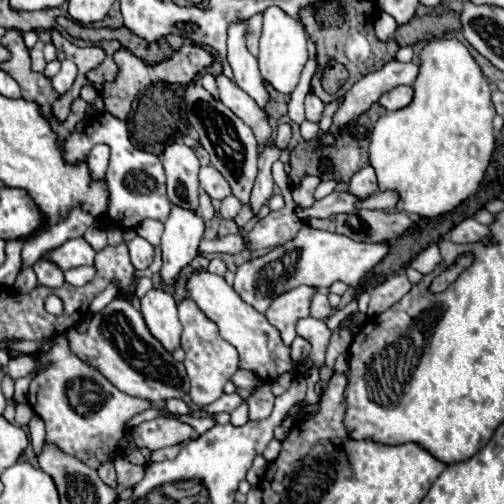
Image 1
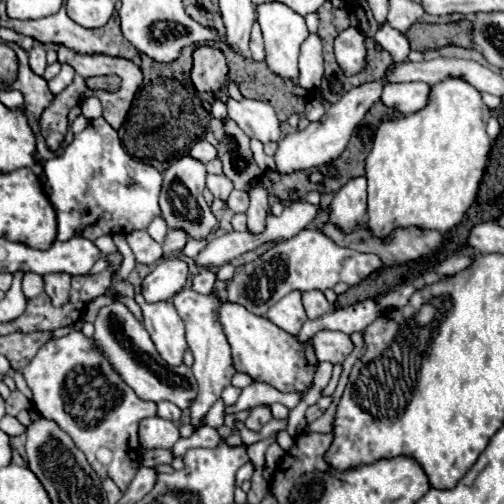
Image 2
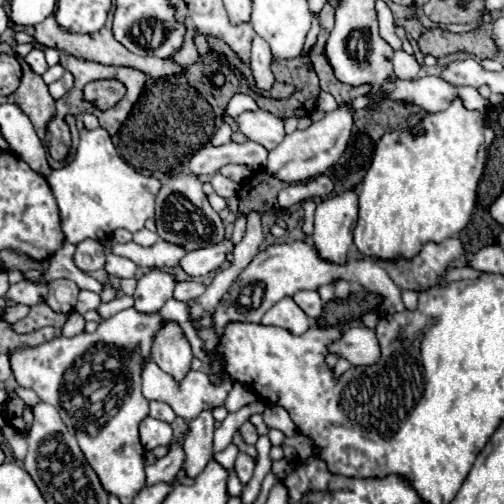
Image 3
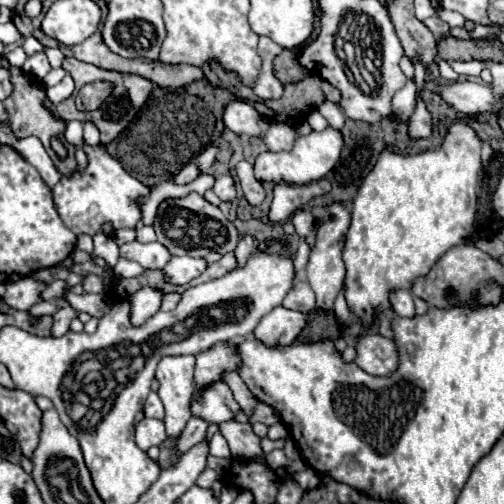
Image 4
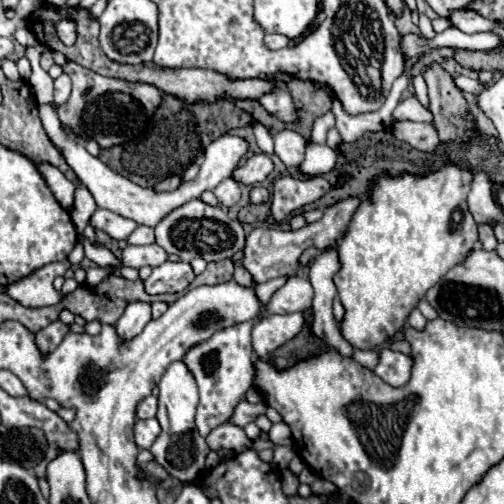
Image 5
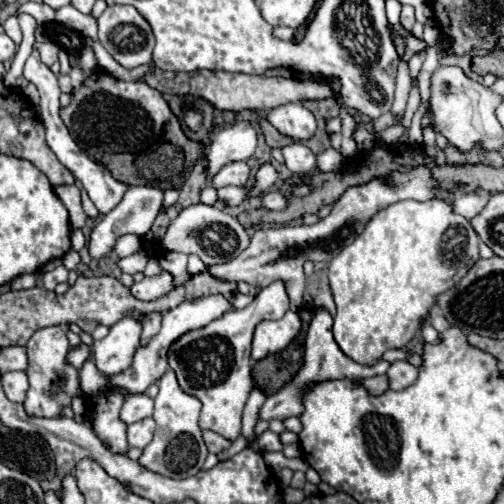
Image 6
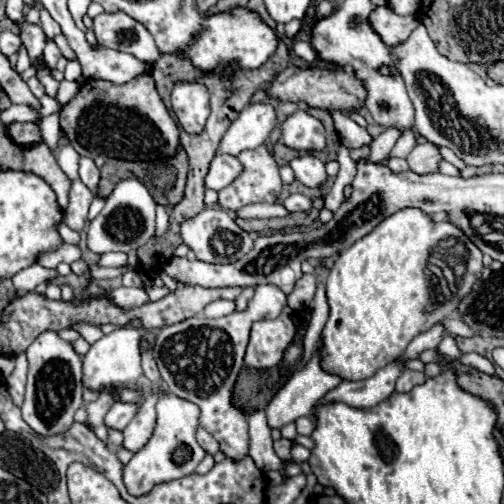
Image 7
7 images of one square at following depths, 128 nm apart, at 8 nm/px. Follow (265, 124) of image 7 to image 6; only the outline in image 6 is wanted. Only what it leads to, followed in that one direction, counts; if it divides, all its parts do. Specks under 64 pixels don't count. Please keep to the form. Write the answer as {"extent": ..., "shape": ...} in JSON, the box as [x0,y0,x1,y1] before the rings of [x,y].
{"extent":[204,122,256,180],"shape":[[[234,122],[218,130],[218,134],[212,134],[212,144],[208,144],[204,158],[208,160],[208,180],[224,168],[224,164],[236,162],[236,160],[248,160],[256,150],[256,130],[248,122]]]}

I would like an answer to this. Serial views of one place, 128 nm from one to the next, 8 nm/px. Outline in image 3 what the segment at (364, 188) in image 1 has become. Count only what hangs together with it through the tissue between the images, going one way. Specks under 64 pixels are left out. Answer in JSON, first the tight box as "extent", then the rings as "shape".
{"extent":[314,190,358,262],"shape":[[[346,190],[340,196],[326,198],[316,208],[314,246],[320,256],[332,262],[346,262],[352,248],[352,232],[358,220],[358,192]]]}

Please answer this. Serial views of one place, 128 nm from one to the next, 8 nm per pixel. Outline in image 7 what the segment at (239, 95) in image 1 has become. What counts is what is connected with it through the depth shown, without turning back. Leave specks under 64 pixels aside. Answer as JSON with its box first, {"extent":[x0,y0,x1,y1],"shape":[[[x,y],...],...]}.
{"extent":[290,154,328,188],"shape":[[[312,154],[296,156],[290,162],[290,168],[294,170],[296,180],[300,180],[304,186],[310,186],[310,188],[322,186],[326,182],[326,176],[328,176],[326,170],[324,170],[324,164]]]}

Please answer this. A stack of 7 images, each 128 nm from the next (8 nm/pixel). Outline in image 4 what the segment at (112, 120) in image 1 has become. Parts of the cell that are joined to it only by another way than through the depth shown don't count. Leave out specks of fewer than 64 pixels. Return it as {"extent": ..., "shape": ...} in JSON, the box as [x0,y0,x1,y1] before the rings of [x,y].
{"extent":[52,144,152,236],"shape":[[[84,144],[82,146],[88,156],[86,170],[74,170],[72,176],[60,178],[60,182],[52,188],[54,204],[58,208],[58,214],[66,228],[70,228],[76,236],[80,234],[98,234],[102,232],[104,224],[112,224],[114,230],[120,228],[136,228],[140,222],[140,202],[138,198],[148,196],[152,190],[150,186],[144,186],[140,180],[136,180],[132,174],[128,174],[122,164],[112,158],[106,150],[106,146],[96,144]]]}

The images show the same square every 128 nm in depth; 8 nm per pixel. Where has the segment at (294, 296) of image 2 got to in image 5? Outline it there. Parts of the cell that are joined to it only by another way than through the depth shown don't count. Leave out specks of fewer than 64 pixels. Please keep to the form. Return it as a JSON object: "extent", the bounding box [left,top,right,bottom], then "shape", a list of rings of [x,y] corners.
{"extent":[252,312,304,358],"shape":[[[300,312],[292,314],[266,314],[252,328],[252,344],[254,352],[262,358],[268,358],[276,348],[292,340],[304,324],[304,316]]]}

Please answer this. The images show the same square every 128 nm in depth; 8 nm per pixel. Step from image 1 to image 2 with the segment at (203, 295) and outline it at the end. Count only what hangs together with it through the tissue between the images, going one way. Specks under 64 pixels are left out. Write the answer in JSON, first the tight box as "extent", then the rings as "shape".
{"extent":[218,300,318,392],"shape":[[[224,300],[218,310],[220,324],[232,346],[232,360],[236,372],[246,372],[258,382],[266,382],[280,392],[292,390],[308,390],[312,386],[314,370],[318,364],[312,364],[314,348],[312,342],[300,342],[292,334],[286,334],[276,324],[272,324],[264,316],[256,316],[240,304]]]}

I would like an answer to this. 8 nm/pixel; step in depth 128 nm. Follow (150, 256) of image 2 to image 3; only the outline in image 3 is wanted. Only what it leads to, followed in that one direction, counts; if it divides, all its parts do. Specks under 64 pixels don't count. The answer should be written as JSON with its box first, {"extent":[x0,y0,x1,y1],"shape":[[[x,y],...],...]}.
{"extent":[134,228,160,248],"shape":[[[142,228],[142,230],[138,230],[138,232],[134,234],[134,242],[136,242],[136,244],[140,244],[140,246],[144,246],[144,248],[154,246],[158,240],[160,240],[160,236],[158,236],[156,232],[146,230],[146,228]]]}

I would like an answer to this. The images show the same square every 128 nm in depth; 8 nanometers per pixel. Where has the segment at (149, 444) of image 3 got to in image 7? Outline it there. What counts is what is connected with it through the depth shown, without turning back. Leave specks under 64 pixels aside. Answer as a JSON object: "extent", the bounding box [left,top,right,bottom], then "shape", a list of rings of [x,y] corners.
{"extent":[124,384,164,452],"shape":[[[160,384],[152,386],[152,392],[146,396],[146,400],[140,404],[138,414],[132,418],[132,422],[124,428],[124,448],[130,452],[138,452],[152,436],[154,426],[156,426],[156,398],[160,396],[164,388]]]}

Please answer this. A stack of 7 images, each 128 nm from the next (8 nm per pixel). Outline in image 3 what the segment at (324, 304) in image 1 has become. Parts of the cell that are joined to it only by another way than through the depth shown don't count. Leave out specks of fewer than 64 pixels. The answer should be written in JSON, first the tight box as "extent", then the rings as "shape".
{"extent":[294,292,324,320],"shape":[[[296,292],[294,296],[294,302],[306,312],[306,316],[310,320],[318,320],[320,314],[322,314],[322,308],[324,308],[324,302],[320,300],[320,294],[318,292]]]}

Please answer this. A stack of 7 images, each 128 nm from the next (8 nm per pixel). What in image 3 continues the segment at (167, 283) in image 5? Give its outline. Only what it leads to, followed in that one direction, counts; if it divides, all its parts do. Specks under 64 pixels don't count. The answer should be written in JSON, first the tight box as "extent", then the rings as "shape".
{"extent":[180,238,234,278],"shape":[[[226,238],[224,244],[212,244],[212,248],[200,248],[196,252],[188,252],[180,260],[180,266],[184,268],[184,272],[188,272],[194,278],[214,274],[218,268],[224,266],[226,256],[232,252],[232,248],[234,248],[234,242]]]}

